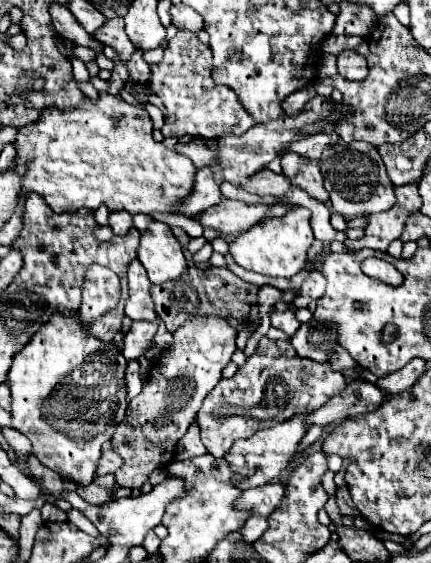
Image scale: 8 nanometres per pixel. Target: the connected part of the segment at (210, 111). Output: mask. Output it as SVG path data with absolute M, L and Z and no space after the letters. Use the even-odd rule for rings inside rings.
M179 31L171 41L169 47L163 53L163 59L155 65L151 65L151 77L149 87L153 95L161 97L165 105L165 125L163 135L165 137L181 137L181 135L193 135L201 139L215 139L223 133L243 135L251 125L253 119L239 103L237 95L229 91L227 87L215 85L213 89L201 89L199 87L199 66L209 66L209 74L213 67L213 55L207 45L203 45L195 33ZM195 66L195 81L191 81L191 67Z

